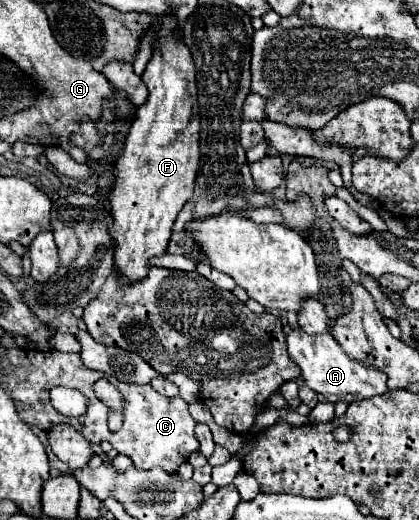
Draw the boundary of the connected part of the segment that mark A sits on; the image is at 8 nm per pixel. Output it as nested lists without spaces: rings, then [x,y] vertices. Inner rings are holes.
[[[293,329],[287,335],[287,345],[289,345],[289,357],[301,367],[301,377],[305,379],[305,385],[311,387],[315,393],[321,393],[331,403],[337,401],[353,403],[373,395],[385,395],[389,391],[387,375],[379,373],[373,367],[367,367],[365,363],[349,359],[331,333],[307,335],[303,329]]]

